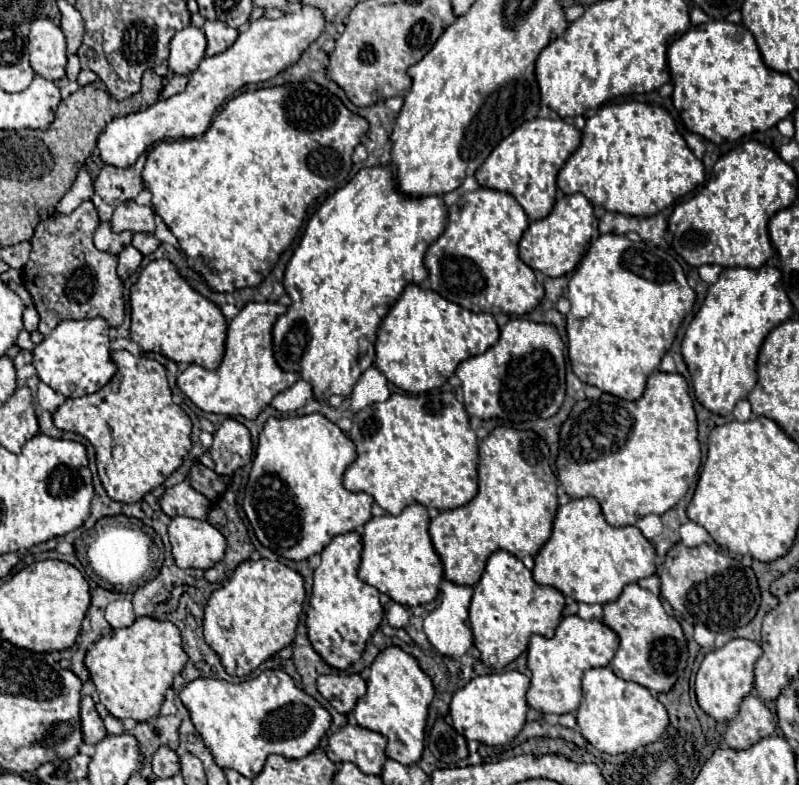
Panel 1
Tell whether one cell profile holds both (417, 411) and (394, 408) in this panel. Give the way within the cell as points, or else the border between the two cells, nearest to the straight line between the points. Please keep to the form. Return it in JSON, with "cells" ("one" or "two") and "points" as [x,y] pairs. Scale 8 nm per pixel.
{"cells":"one","points":[[405,410]]}

